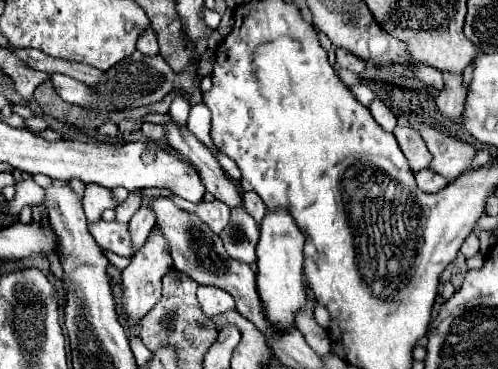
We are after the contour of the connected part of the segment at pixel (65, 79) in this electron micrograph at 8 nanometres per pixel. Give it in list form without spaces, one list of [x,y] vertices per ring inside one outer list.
[[[52,74],[50,76],[58,96],[70,104],[80,104],[80,100],[88,100],[88,96],[92,96],[92,88],[70,78],[64,74]]]

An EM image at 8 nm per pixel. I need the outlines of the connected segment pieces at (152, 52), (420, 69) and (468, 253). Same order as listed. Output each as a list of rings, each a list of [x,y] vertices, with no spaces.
[[[150,28],[140,36],[138,50],[146,56],[156,56],[158,54],[158,40],[156,40],[156,34]]]
[[[414,66],[414,76],[418,80],[422,80],[426,86],[432,86],[436,90],[444,90],[444,78],[440,70],[434,70],[430,66]]]
[[[474,232],[464,240],[460,252],[462,252],[466,258],[472,258],[472,256],[476,256],[476,254],[480,252],[480,242],[478,242],[478,236],[476,236]]]

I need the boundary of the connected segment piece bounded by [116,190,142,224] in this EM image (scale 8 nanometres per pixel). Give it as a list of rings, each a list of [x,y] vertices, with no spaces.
[[[138,190],[128,194],[128,198],[116,206],[116,222],[120,222],[120,224],[130,222],[130,216],[140,208],[140,200],[142,200],[142,196]]]

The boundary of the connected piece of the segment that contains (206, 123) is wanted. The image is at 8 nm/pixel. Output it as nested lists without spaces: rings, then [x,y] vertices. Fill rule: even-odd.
[[[196,104],[196,106],[190,108],[186,128],[188,128],[206,148],[210,148],[212,154],[218,152],[216,144],[214,144],[212,138],[210,138],[210,112],[208,112],[208,108],[204,108],[204,104]]]

